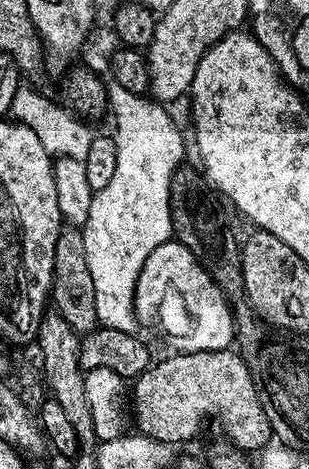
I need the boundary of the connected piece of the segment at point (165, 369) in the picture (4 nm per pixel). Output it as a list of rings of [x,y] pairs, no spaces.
[[[228,348],[219,351],[187,351],[173,352],[170,358],[161,363],[150,365],[131,386],[131,414],[137,417],[136,429],[148,434],[157,442],[189,442],[201,430],[201,425],[208,418],[215,417],[219,425],[225,429],[224,437],[242,452],[260,452],[270,445],[273,429],[267,420],[267,412],[263,412],[263,404],[259,404],[259,392],[255,388],[255,380],[251,380],[251,372],[236,349]]]

